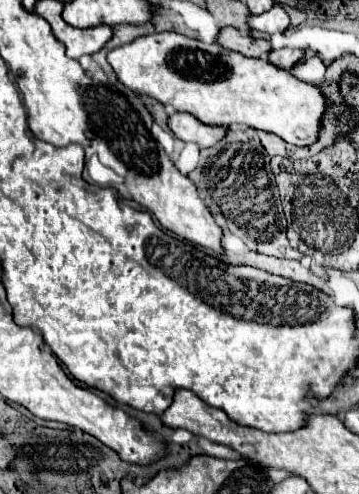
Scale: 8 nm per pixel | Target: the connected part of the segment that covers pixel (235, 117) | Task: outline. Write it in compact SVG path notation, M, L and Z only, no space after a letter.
M151 33L109 51L107 61L127 89L155 97L175 111L187 111L193 117L201 119L205 125L245 125L259 131L275 133L283 141L297 147L311 145L319 139L321 119L327 111L327 99L323 97L321 87L293 77L267 59L245 57L221 47L219 43L207 45L179 33Z

